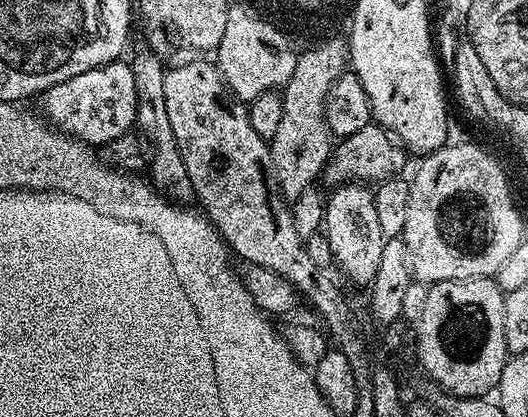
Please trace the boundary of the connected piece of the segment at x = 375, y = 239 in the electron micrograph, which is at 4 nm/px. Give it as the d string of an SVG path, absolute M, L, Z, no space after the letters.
M347 184L336 190L339 190L336 194L326 195L322 225L329 240L334 265L339 265L340 272L345 277L352 278L359 286L365 285L366 282L374 283L379 276L385 243L381 220L377 220L375 195L363 184Z

